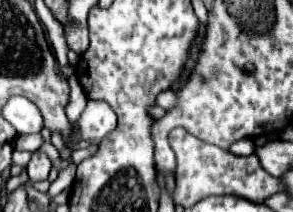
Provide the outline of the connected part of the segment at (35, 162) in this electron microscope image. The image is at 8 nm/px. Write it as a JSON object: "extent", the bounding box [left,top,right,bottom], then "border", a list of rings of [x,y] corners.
{"extent":[28,151,50,181],"border":[[[34,151],[32,153],[32,159],[28,163],[28,175],[30,175],[30,181],[44,181],[48,179],[48,173],[50,173],[50,159],[46,157],[46,153],[40,153],[40,151]]]}

